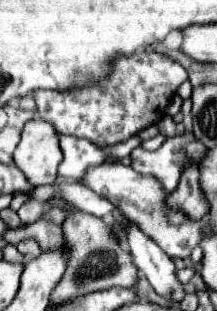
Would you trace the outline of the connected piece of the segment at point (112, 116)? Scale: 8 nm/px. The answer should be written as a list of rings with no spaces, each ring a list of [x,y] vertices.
[[[143,50],[137,52],[135,56],[123,56],[115,62],[115,72],[103,80],[103,84],[93,84],[91,88],[83,88],[83,92],[33,92],[33,98],[37,102],[37,112],[39,116],[53,124],[57,132],[63,134],[75,134],[79,138],[89,138],[101,146],[123,142],[137,134],[139,130],[151,126],[155,120],[159,120],[165,114],[167,102],[171,96],[177,92],[177,88],[187,80],[187,70],[171,60],[165,54],[153,52],[153,50]]]

